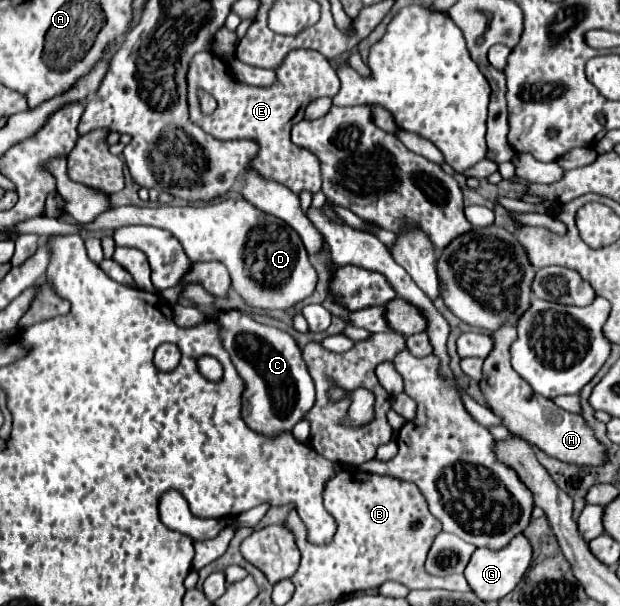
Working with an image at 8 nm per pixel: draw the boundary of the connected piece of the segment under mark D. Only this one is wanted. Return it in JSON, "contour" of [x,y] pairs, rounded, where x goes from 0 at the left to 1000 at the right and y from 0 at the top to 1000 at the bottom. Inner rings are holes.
{"contour":[[[361,328],[345,338],[326,342],[194,342],[194,371],[248,371],[274,381],[297,408],[310,431],[355,431],[368,441],[374,457],[374,477],[390,487],[400,503],[423,510],[461,510],[465,490],[490,490],[490,480],[506,480],[510,447],[497,431],[494,411],[477,381],[458,365],[413,345],[394,328]]]}

